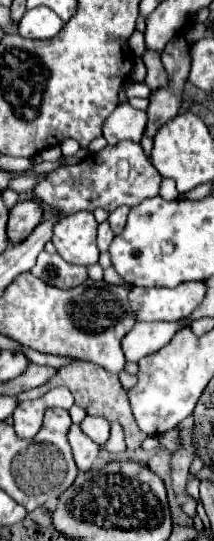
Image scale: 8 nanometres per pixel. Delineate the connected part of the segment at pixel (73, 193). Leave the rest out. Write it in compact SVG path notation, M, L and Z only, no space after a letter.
M126 140L116 144L116 148L106 146L102 152L88 154L82 162L74 166L64 166L50 172L48 178L34 188L34 194L38 202L64 214L94 208L104 208L112 212L118 206L134 206L140 204L140 200L156 196L160 190L160 182L162 176L150 164L148 156L142 152L142 146Z

